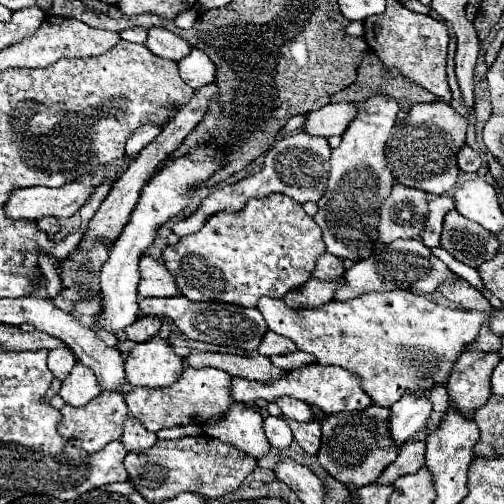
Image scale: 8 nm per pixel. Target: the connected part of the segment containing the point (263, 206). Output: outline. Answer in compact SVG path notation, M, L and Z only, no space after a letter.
M270 194L266 198L250 198L238 214L212 214L202 230L184 236L174 246L168 246L162 258L164 262L182 262L182 296L190 302L228 302L254 308L262 296L284 298L286 292L302 286L312 276L322 254L326 254L322 232L314 218L304 212L302 204L286 198L286 194Z

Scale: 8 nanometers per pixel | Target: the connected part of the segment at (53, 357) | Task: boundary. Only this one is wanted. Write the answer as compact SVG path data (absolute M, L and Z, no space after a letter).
M56 348L48 352L48 368L58 380L64 380L70 374L72 366L74 366L74 354L70 352L70 348L68 350Z

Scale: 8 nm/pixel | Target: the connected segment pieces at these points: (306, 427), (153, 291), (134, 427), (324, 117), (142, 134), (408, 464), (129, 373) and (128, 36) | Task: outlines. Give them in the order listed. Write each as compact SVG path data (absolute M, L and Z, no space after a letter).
M284 418L286 424L292 428L294 432L294 440L308 452L308 454L316 454L320 448L320 422L308 422L308 424L300 424L294 422L290 418Z
M150 256L140 258L140 284L138 284L138 294L142 298L152 298L152 296L176 296L176 282L172 274L166 270L166 266L158 264Z
M128 418L124 422L124 434L120 442L128 452L142 452L152 448L158 442L158 436L154 432L148 432L136 418Z
M338 102L338 104L326 104L320 110L314 110L308 114L304 130L312 136L324 136L330 138L334 134L344 134L346 126L358 116L358 108L354 102Z
M146 124L146 126L140 126L126 142L126 156L132 160L146 144L150 144L158 134L160 134L160 126L156 124Z
M412 440L404 442L398 458L382 472L382 478L378 478L376 486L390 486L396 482L396 478L418 472L424 464L424 448L426 442L412 442Z
M158 336L136 344L126 358L126 380L132 388L166 388L172 386L182 372L182 358L178 358L168 348L168 342Z
M128 28L128 32L120 32L122 40L130 40L130 42L136 42L136 44L144 44L146 42L146 34L148 30L146 28Z

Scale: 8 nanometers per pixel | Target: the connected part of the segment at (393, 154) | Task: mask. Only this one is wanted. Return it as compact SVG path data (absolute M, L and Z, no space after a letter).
M446 102L416 104L408 118L398 122L386 144L388 168L398 182L404 186L418 186L428 194L444 194L452 190L458 182L458 162L456 154L464 146L468 122Z

